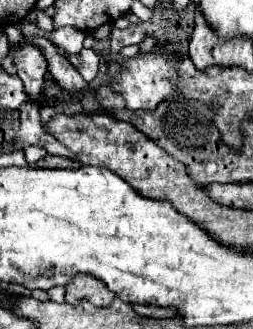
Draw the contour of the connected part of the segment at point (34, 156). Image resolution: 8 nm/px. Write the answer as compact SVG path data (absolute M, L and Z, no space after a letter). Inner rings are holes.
M29 145L29 147L25 147L23 151L25 151L27 163L29 163L31 167L33 167L33 165L37 165L37 163L47 155L47 151L45 151L43 147L39 147L39 145Z

